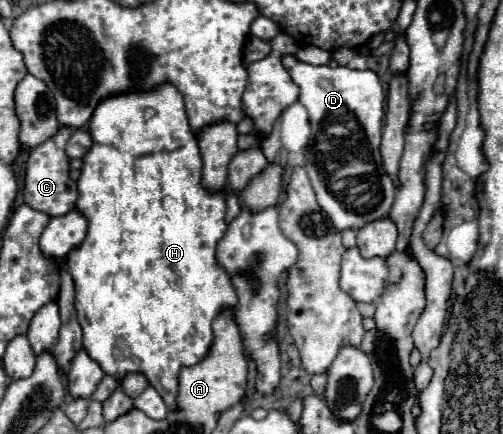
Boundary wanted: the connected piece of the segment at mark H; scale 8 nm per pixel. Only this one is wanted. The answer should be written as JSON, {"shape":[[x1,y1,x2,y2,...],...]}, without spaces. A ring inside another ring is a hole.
{"shape":[[163,84,149,94,121,94,121,98,105,98,105,102,101,102,101,106,97,106,97,110,93,112,93,118,89,122,89,132,93,136,93,146,83,156,81,178,77,182,79,186,77,212,87,218,89,228,87,228,85,242,79,248,75,248,67,260,67,270,75,284,75,310,77,310,79,324,83,328,83,348,89,354,89,358,95,360,101,366,101,370,109,376,125,378,125,374,129,372,141,372,149,380,149,384,161,394,167,408,179,410,177,406,179,370,185,366,195,366,209,354,209,348,213,344,213,328,211,328,213,318,223,310,237,308,237,294,229,280,229,274,217,268,217,260,215,260,215,246,227,230,227,224,223,220,225,198,221,192,211,194,201,186,201,156,197,148,197,138,189,128,183,98,171,84],[117,340,123,340,123,344,129,346,125,348,125,354,119,354]]}

